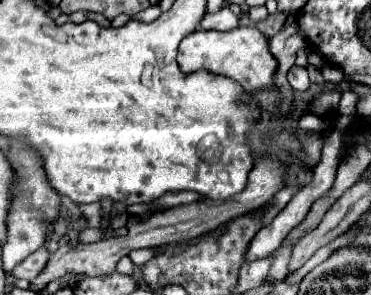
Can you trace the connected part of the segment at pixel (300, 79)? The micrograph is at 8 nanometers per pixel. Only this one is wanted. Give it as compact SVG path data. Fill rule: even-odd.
M294 67L292 73L288 73L288 81L296 91L306 91L310 87L310 77L304 67Z

